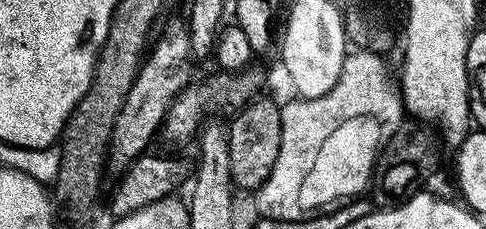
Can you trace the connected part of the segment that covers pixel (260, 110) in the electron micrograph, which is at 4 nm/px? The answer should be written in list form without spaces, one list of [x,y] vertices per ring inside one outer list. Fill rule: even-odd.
[[[255,98],[237,113],[234,125],[229,125],[228,135],[231,150],[231,178],[235,189],[257,193],[264,187],[276,162],[280,158],[280,146],[284,142],[284,122],[281,103]]]

